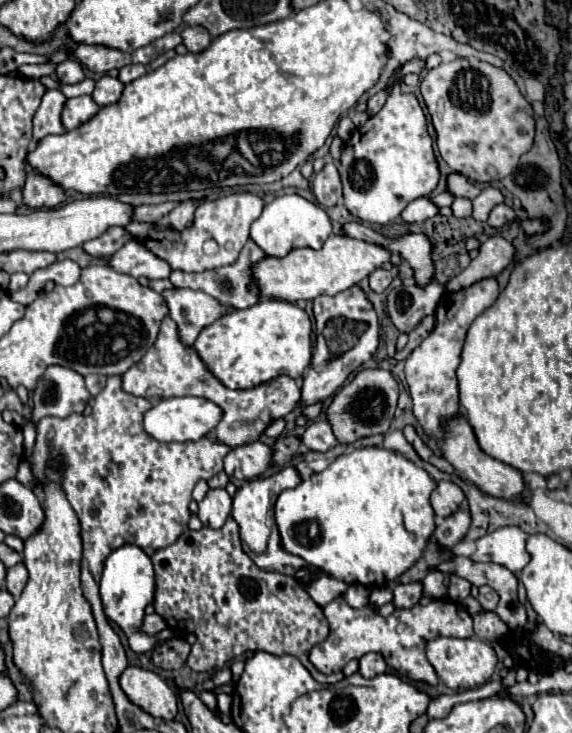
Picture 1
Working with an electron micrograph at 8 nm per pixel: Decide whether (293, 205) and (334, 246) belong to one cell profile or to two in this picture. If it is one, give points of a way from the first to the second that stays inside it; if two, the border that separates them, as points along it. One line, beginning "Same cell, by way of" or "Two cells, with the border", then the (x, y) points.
Two cells, with the border (266, 256), (284, 258), (284, 256), (287, 256), (296, 248), (320, 250), (324, 242), (333, 234)

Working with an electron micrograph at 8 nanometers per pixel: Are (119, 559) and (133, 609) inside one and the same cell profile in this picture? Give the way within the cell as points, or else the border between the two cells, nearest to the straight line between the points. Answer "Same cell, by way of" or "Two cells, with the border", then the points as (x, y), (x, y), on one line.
Same cell, by way of (129, 584)

